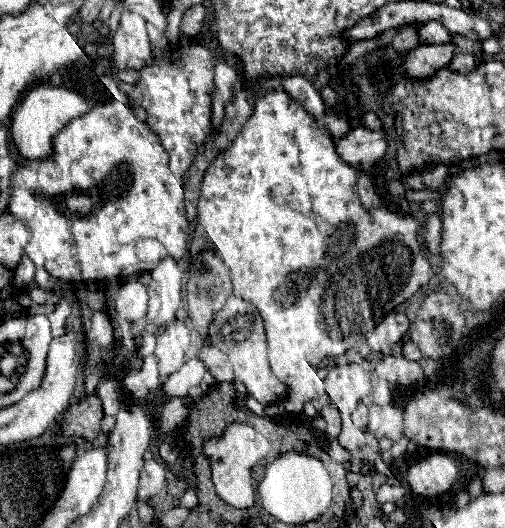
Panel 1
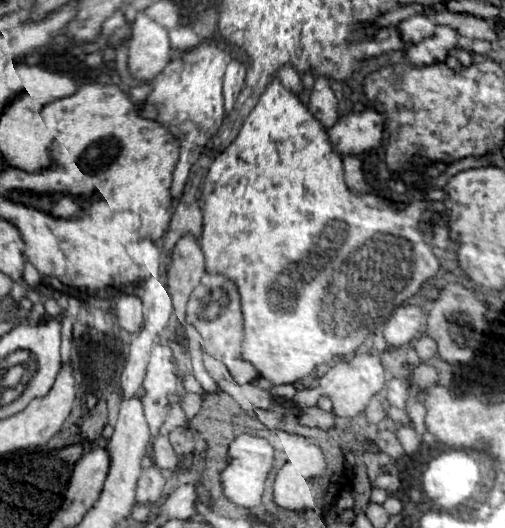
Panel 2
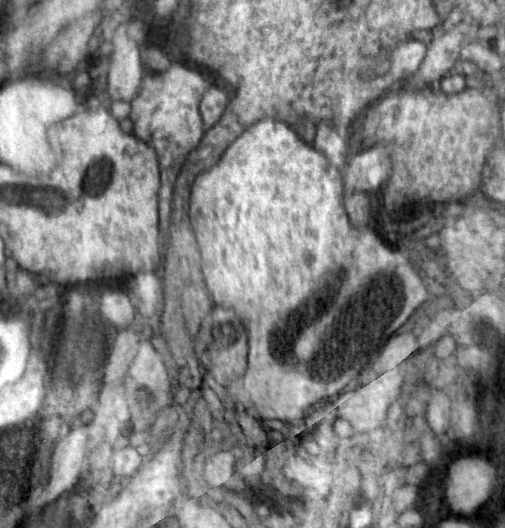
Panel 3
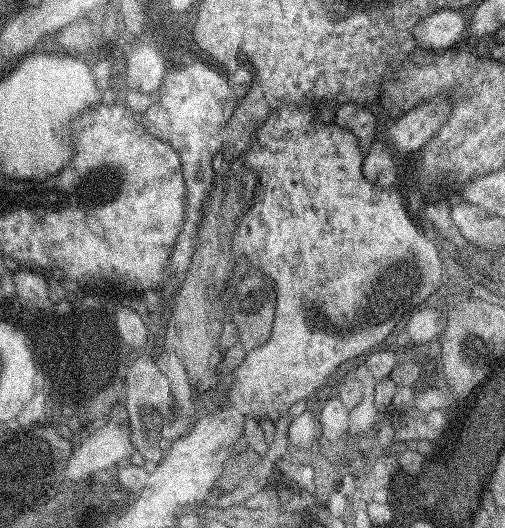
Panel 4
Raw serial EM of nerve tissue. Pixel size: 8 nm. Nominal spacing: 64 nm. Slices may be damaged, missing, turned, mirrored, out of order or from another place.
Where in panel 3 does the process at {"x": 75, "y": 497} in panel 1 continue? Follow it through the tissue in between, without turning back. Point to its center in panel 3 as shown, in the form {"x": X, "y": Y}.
{"x": 72, "y": 457}

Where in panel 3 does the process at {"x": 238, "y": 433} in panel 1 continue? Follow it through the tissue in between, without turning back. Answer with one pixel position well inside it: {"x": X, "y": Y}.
{"x": 218, "y": 472}

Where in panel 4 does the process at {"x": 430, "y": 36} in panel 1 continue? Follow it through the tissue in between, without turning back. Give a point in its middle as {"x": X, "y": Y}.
{"x": 438, "y": 32}

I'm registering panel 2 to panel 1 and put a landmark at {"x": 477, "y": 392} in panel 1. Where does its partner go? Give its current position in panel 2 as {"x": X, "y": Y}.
{"x": 495, "y": 390}

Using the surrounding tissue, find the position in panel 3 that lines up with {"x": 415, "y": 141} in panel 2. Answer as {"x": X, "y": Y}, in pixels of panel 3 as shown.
{"x": 407, "y": 179}

